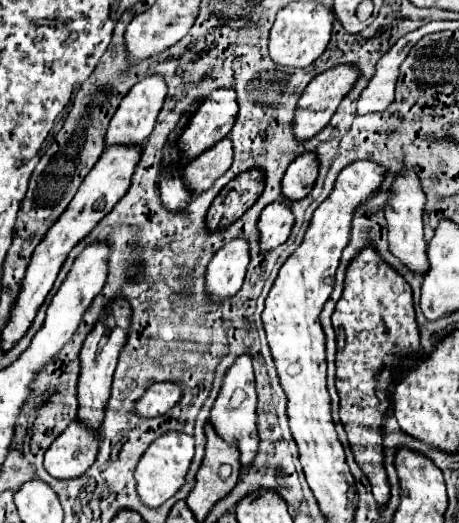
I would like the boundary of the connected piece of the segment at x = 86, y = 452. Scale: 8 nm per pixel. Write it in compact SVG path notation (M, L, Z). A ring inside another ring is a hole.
M72 419L68 429L48 447L44 455L44 469L56 479L80 477L94 463L100 443L100 431L88 431L80 419Z

